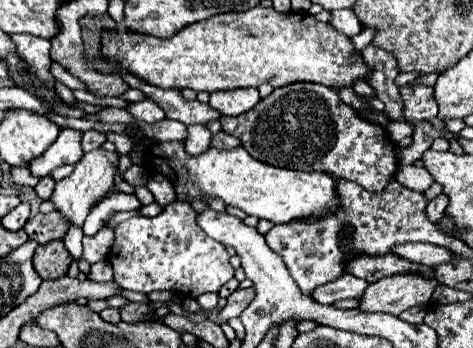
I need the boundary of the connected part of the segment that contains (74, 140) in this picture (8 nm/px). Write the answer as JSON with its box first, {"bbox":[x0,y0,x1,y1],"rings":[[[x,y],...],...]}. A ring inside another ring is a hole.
{"bbox":[29,128,83,178],"rings":[[[67,128],[59,134],[59,138],[51,144],[51,148],[43,156],[37,156],[35,160],[29,162],[29,170],[31,170],[31,176],[43,178],[51,170],[55,170],[63,164],[77,164],[81,160],[81,156],[83,156],[81,132]]]}

